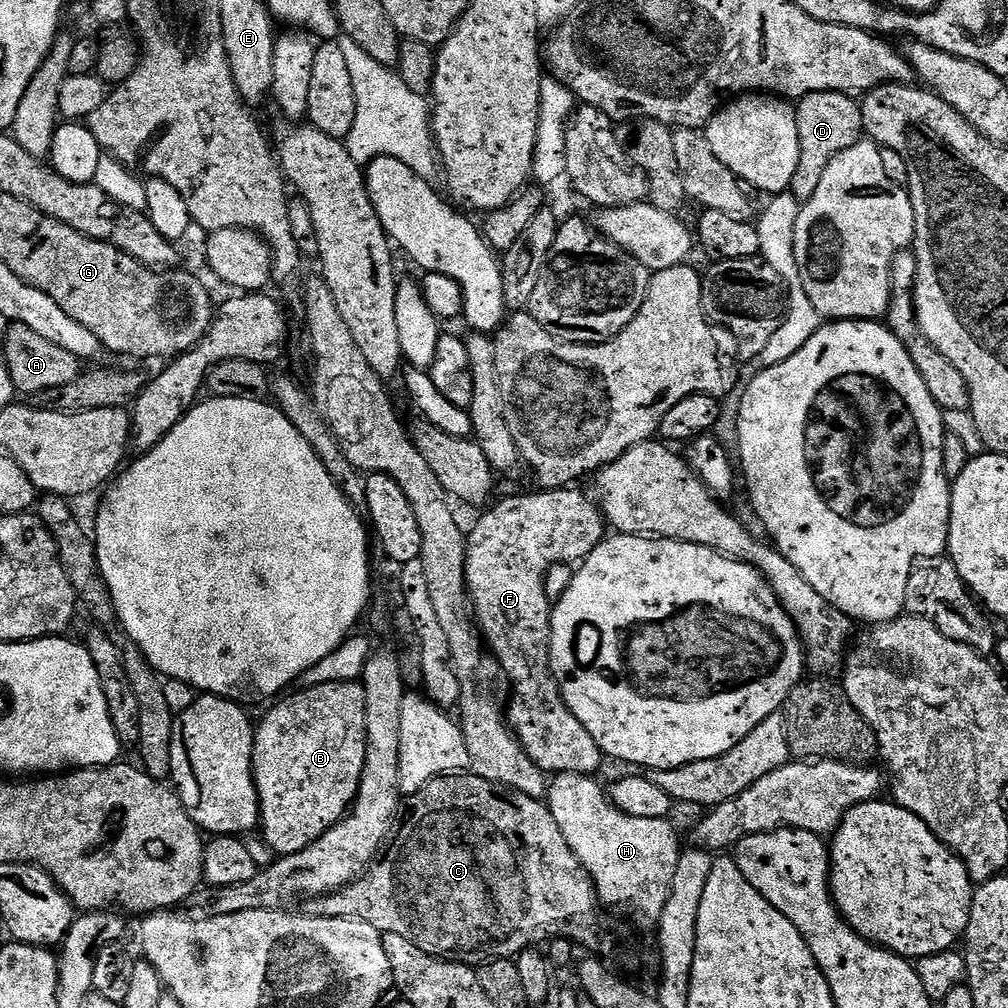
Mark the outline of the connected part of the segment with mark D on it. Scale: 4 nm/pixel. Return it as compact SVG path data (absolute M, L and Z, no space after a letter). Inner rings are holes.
M815 92L804 96L795 105L796 121L798 122L798 170L794 170L792 187L793 198L798 201L808 200L814 190L818 190L818 182L822 182L824 168L842 150L850 150L865 135L862 122L862 110L853 97L837 92Z

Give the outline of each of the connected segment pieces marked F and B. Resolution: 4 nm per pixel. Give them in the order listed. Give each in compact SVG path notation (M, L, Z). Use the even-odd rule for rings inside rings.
M571 487L539 491L532 492L529 496L508 496L500 501L497 499L483 513L485 516L473 526L472 532L470 528L466 536L468 593L472 599L474 619L487 651L500 663L510 685L506 719L525 754L546 774L565 772L592 776L599 770L600 763L605 763L606 757L598 742L594 742L590 730L586 730L586 726L582 726L582 722L578 722L578 718L574 718L574 714L566 706L558 682L553 677L552 608L544 589L544 574L551 564L583 562L600 545L600 541L605 539L606 521L599 503L591 495L588 497L580 492L572 492L576 490Z
M334 682L313 688L301 687L299 691L293 691L288 694L293 696L285 695L276 702L281 704L273 703L273 708L258 720L254 728L256 737L252 773L260 795L259 827L262 832L264 828L263 843L267 844L277 857L306 850L306 846L322 838L326 830L333 828L342 817L348 815L348 809L356 801L366 762L368 735L363 683Z

